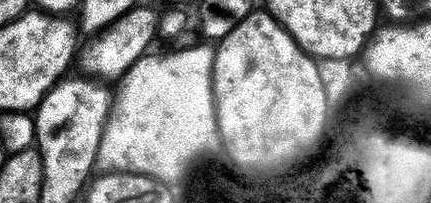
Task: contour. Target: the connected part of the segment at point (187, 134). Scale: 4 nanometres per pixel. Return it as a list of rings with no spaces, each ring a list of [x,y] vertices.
[[[200,43],[194,49],[181,49],[178,53],[169,53],[166,57],[153,57],[154,55],[146,55],[140,61],[135,62],[132,69],[126,72],[123,78],[122,95],[118,98],[114,106],[113,115],[110,118],[108,128],[105,130],[105,138],[101,144],[100,164],[109,171],[128,171],[133,174],[141,174],[144,177],[150,177],[156,174],[158,177],[166,177],[170,183],[178,182],[179,174],[182,173],[185,163],[191,159],[191,154],[198,147],[206,147],[212,145],[215,139],[215,131],[217,130],[217,100],[213,94],[213,68],[215,67],[216,52],[208,44]]]

